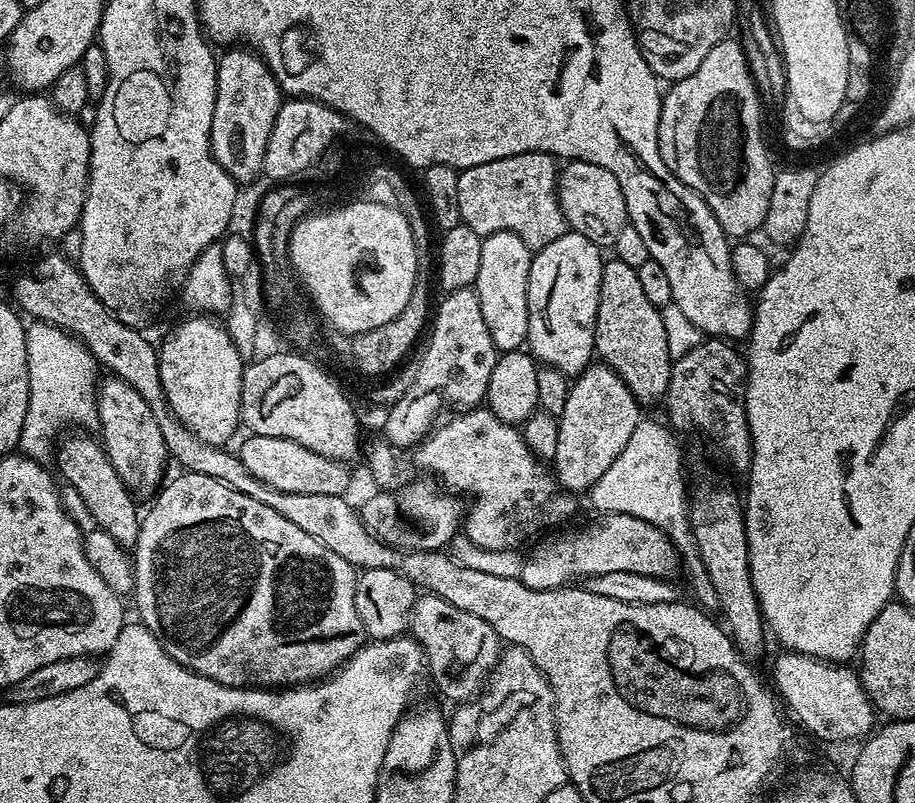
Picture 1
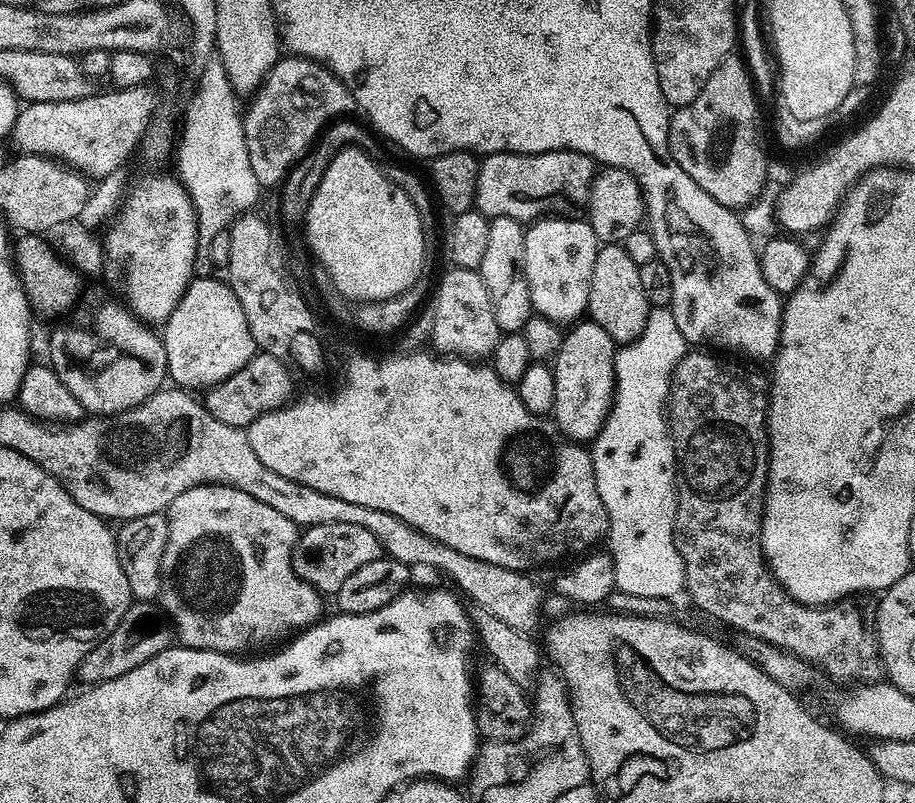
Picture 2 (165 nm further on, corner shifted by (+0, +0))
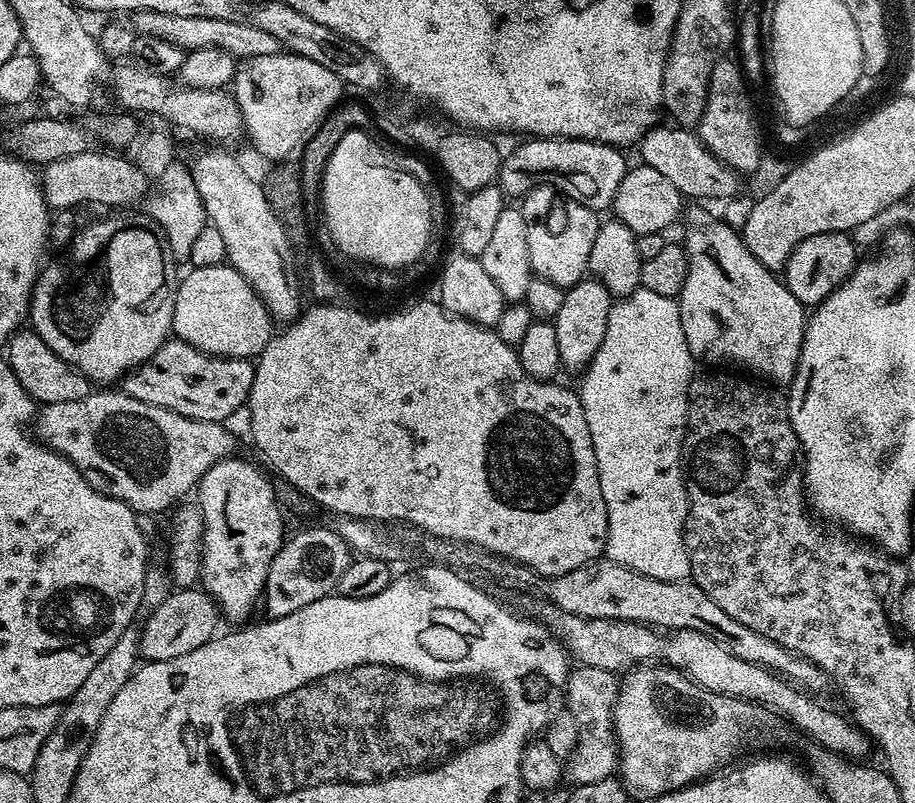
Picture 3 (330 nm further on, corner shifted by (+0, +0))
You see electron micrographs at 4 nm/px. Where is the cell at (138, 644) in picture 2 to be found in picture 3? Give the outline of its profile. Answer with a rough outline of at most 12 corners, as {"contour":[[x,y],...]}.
{"contour":[[200,588],[149,611],[140,656],[168,661],[198,649],[220,623]]}

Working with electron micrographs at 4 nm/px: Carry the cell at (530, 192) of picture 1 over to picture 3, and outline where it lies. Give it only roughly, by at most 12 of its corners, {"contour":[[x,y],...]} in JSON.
{"contour":[[528,138],[500,162],[498,184],[520,196],[541,180],[611,209],[629,161],[619,147]]}

